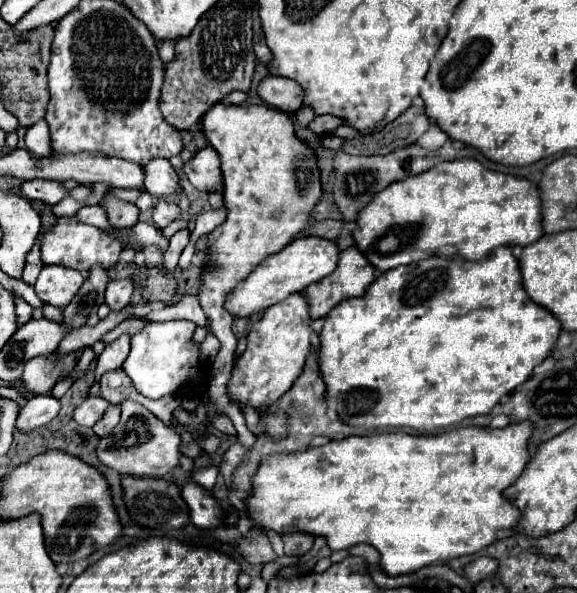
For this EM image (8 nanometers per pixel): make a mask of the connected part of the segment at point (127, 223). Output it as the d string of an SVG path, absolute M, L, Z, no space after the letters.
M105 199L103 207L107 211L111 225L115 225L115 227L133 227L139 221L139 209L133 203Z

